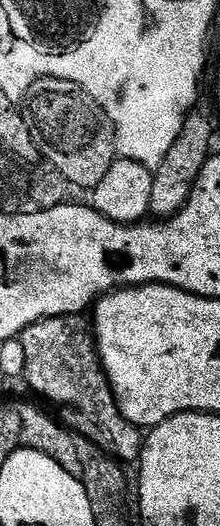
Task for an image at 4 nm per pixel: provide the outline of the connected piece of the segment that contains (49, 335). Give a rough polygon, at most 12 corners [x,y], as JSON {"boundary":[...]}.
{"boundary":[[91,321],[28,326],[29,391],[95,420],[123,465],[144,432],[114,401]]}

